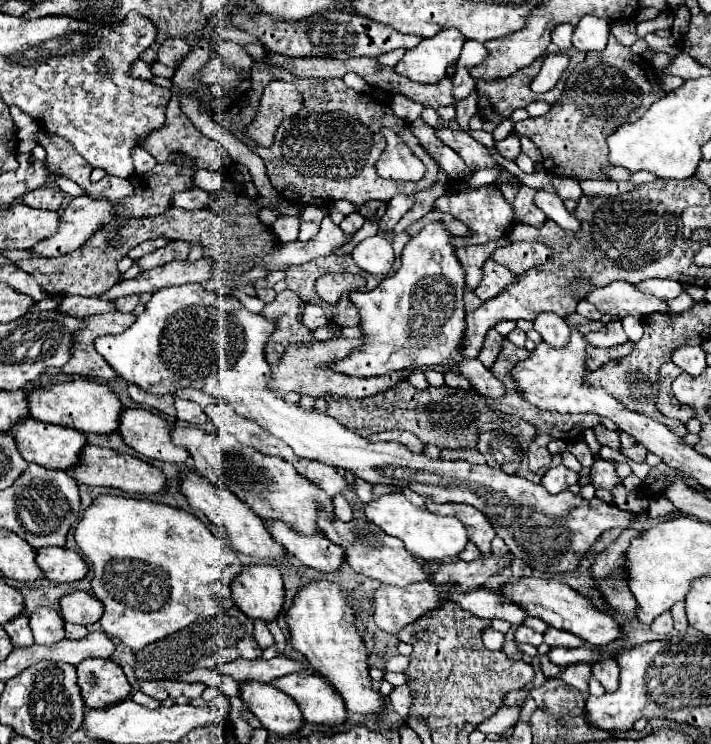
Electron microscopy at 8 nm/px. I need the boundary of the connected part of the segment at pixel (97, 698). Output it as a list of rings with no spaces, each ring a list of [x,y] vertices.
[[[86,658],[78,664],[78,686],[84,704],[98,710],[122,702],[130,692],[130,682],[118,664],[102,658]]]

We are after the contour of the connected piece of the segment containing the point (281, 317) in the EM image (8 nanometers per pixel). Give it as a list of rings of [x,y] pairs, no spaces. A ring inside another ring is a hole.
[[[282,290],[276,294],[276,300],[266,304],[262,316],[274,316],[276,330],[266,344],[266,360],[278,364],[282,354],[294,344],[312,342],[312,332],[302,324],[304,302],[294,290]]]

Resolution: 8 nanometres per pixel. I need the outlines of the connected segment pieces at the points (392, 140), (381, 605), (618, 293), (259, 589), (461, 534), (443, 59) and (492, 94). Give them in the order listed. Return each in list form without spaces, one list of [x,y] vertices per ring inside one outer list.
[[[382,128],[382,136],[386,138],[387,151],[376,163],[379,176],[394,180],[420,180],[426,172],[426,166],[410,152],[410,148],[398,138],[394,130]]]
[[[414,582],[406,588],[380,584],[374,592],[376,626],[388,634],[398,634],[406,624],[412,624],[424,612],[434,610],[438,606],[438,598],[440,592],[430,582]]]
[[[612,282],[608,286],[590,286],[590,292],[584,296],[584,300],[592,302],[602,314],[616,314],[620,318],[628,314],[646,316],[652,312],[670,314],[664,300],[640,292],[634,284],[628,284],[628,282]]]
[[[264,564],[244,566],[232,582],[232,598],[248,618],[274,620],[284,602],[280,570]]]
[[[402,492],[386,494],[378,500],[368,502],[364,506],[364,512],[366,512],[366,518],[370,522],[374,522],[376,526],[380,526],[386,534],[400,538],[404,542],[406,550],[410,550],[410,554],[418,554],[418,558],[424,558],[424,560],[438,560],[438,558],[446,558],[446,556],[454,558],[460,552],[464,552],[464,548],[468,544],[466,528],[462,526],[462,522],[458,518],[432,514],[430,510],[408,502]]]
[[[446,28],[408,50],[396,64],[396,72],[422,84],[440,82],[446,76],[448,66],[458,60],[464,42],[466,38],[460,34],[460,30]]]
[[[540,56],[540,58],[538,58],[536,62],[532,62],[530,66],[518,70],[518,72],[512,74],[512,76],[502,78],[502,80],[476,80],[476,92],[480,94],[480,96],[478,96],[478,116],[480,116],[484,122],[492,122],[492,120],[496,120],[496,116],[498,116],[498,122],[500,122],[500,120],[506,120],[516,108],[526,108],[530,102],[542,100],[542,102],[548,102],[548,104],[556,104],[556,102],[560,100],[562,90],[564,90],[564,80],[560,80],[560,82],[554,86],[554,90],[550,90],[550,92],[546,92],[546,94],[534,94],[534,92],[530,90],[530,82],[532,82],[532,78],[538,74],[538,70],[540,70],[540,66],[542,66],[542,60],[544,60],[544,56]]]

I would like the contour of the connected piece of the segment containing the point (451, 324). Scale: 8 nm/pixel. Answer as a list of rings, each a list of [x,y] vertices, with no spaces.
[[[434,220],[434,222],[426,224],[406,244],[406,248],[402,252],[402,266],[394,276],[384,278],[374,290],[350,294],[350,300],[360,310],[360,316],[362,316],[360,326],[362,326],[364,338],[368,342],[360,350],[356,350],[350,356],[346,356],[344,360],[336,362],[334,370],[344,372],[348,376],[368,378],[368,376],[382,376],[392,370],[404,370],[404,368],[414,368],[414,366],[434,366],[434,364],[444,364],[448,360],[456,360],[458,366],[452,370],[458,370],[462,376],[466,376],[470,380],[470,384],[482,396],[502,398],[502,394],[506,394],[506,388],[502,386],[502,382],[498,382],[498,378],[494,378],[494,374],[478,358],[462,360],[462,356],[458,354],[458,346],[460,346],[460,340],[464,334],[464,300],[462,300],[464,270],[454,254],[456,248],[452,246],[452,240],[454,240],[454,234],[446,228],[446,224],[442,220]]]

